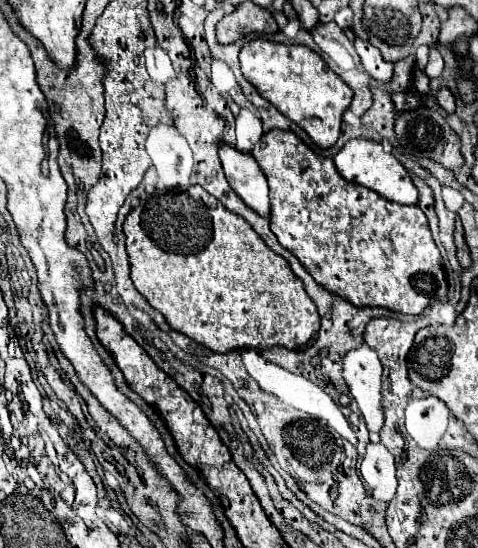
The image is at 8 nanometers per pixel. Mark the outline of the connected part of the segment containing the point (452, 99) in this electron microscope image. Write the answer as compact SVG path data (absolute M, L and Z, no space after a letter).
M448 88L439 90L435 97L438 105L448 113L454 113L456 110L456 97L453 92Z

